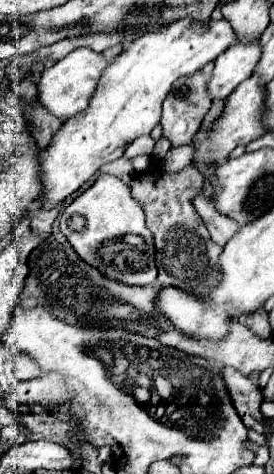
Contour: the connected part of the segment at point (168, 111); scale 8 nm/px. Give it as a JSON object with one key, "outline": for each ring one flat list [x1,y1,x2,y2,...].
{"outline":[[208,63,204,69,200,69,198,73,194,73,192,77,180,77,172,91,168,93,168,97,164,99,164,109,162,109,162,129,164,129,164,137,172,143,172,147,182,147,182,145,192,145,194,135,200,129,200,123,204,119,204,115,210,109,210,95,206,93,210,75,212,75,214,63]]}

